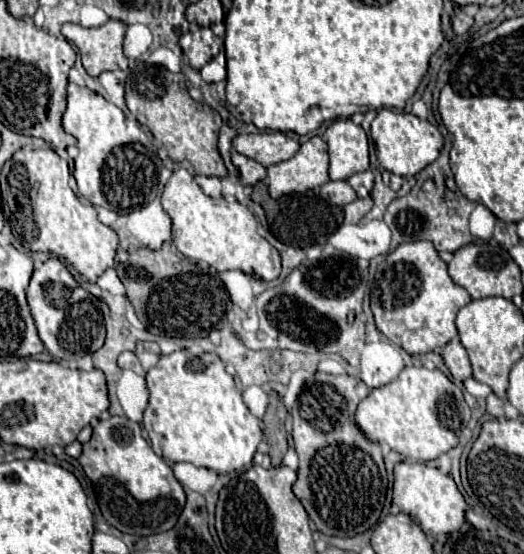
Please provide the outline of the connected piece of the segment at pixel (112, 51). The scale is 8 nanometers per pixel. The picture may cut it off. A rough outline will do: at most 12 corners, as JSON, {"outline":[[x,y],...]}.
{"outline":[[108,19],[94,29],[62,25],[92,77],[128,69],[126,25]]}

